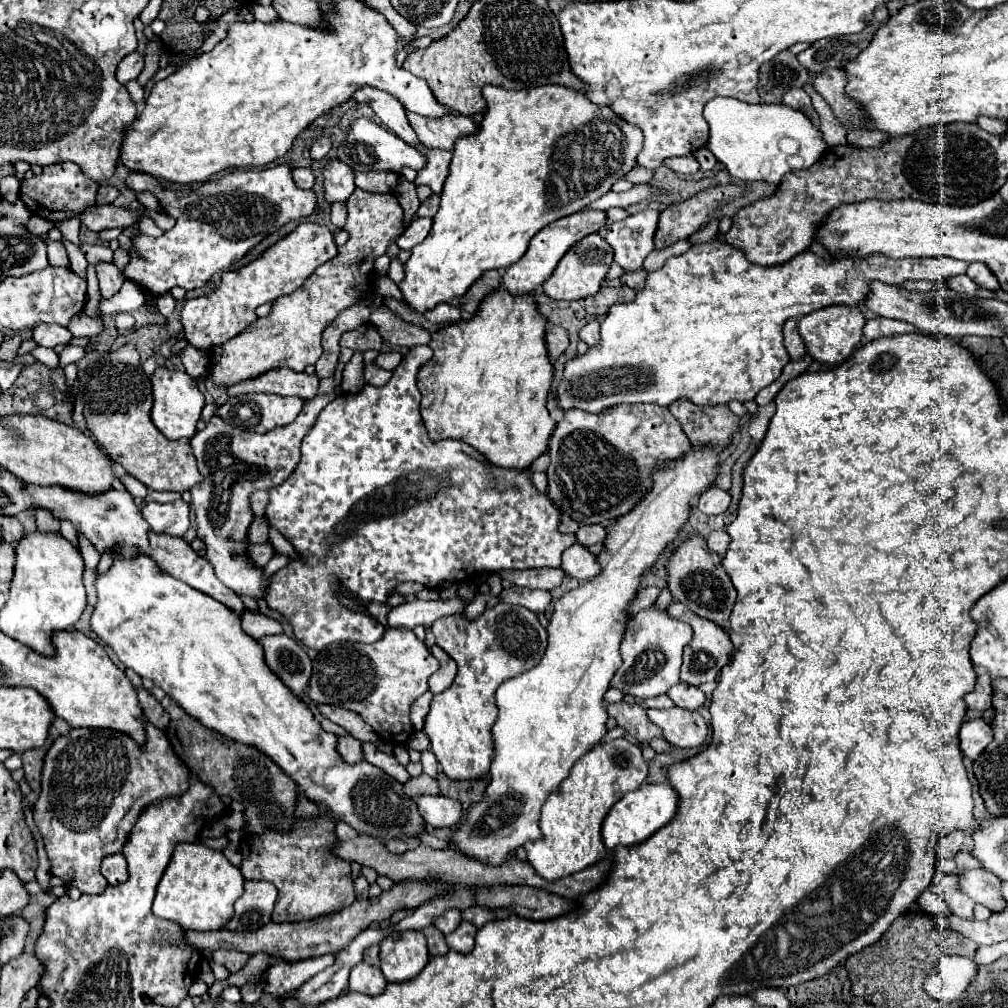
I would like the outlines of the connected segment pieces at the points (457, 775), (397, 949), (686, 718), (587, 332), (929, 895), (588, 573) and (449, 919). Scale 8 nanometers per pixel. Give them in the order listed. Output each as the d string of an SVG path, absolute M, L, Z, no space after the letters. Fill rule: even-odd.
M502 602L486 610L474 622L468 622L462 616L440 618L436 644L456 660L458 674L448 690L432 698L424 732L428 734L430 748L448 778L476 780L488 774L494 754L490 734L498 714L494 692L504 680L532 670L542 660L546 628L538 622L534 612Z
M420 930L390 934L380 942L380 970L388 982L412 980L426 962L426 938Z
M648 710L648 718L662 728L664 740L676 748L698 748L706 742L708 726L698 712L682 710Z
M600 318L590 320L582 330L580 330L580 340L584 340L588 346L594 346L600 342Z
M924 890L922 892L922 896L918 898L918 906L920 906L920 910L924 910L928 914L942 914L942 916L950 916L952 914L948 910L948 906L932 890Z
M574 544L562 554L562 566L566 576L576 580L590 580L600 572L600 566L596 564L594 554L590 554L584 546Z
M444 910L438 918L434 918L434 926L442 932L442 934L448 934L452 932L458 924L460 924L460 910Z

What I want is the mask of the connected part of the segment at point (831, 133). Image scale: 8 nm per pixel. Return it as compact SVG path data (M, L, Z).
M810 83L804 86L804 90L810 94L812 104L820 116L819 129L826 144L829 147L847 144L847 132L840 125L826 101L813 89Z

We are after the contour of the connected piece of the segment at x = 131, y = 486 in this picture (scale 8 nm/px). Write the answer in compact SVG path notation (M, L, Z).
M124 476L124 478L122 478L122 484L124 484L124 488L126 488L134 498L146 498L146 486L144 486L142 482L138 482L136 478Z

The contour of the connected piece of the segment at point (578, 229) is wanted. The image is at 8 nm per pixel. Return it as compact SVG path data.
M582 210L578 214L570 214L566 218L560 218L558 222L554 222L554 226L546 226L546 230L542 230L542 234L532 238L526 254L518 260L518 264L512 264L512 266L506 268L506 272L502 276L504 288L512 296L526 296L526 294L536 292L544 284L544 280L554 272L556 264L568 252L568 248L572 248L584 236L598 232L604 224L606 224L606 212L602 212L602 210Z

